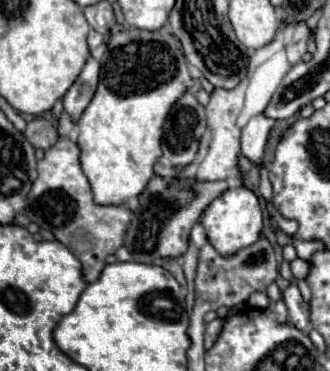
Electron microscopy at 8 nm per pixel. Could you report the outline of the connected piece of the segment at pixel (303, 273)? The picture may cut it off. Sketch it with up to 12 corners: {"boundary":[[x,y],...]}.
{"boundary":[[296,258],[292,266],[292,276],[304,280],[310,272],[310,264]]}

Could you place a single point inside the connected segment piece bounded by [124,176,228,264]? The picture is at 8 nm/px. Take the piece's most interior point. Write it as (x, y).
(166, 211)

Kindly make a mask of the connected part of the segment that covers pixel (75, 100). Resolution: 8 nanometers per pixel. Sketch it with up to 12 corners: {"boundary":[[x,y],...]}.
{"boundary":[[88,58],[64,96],[64,110],[78,120],[90,104],[100,62]]}

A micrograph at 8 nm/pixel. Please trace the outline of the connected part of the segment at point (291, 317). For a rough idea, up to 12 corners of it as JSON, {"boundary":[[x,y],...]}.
{"boundary":[[298,286],[282,292],[288,308],[288,322],[306,330],[310,326],[310,306],[302,300]]}

